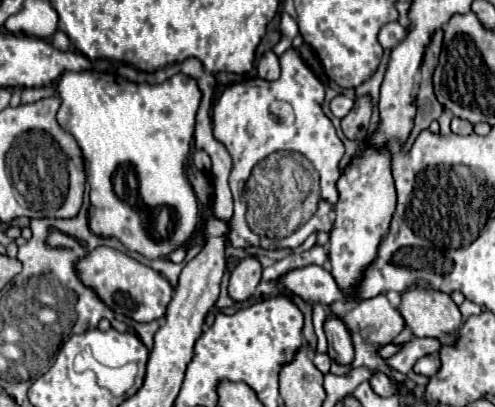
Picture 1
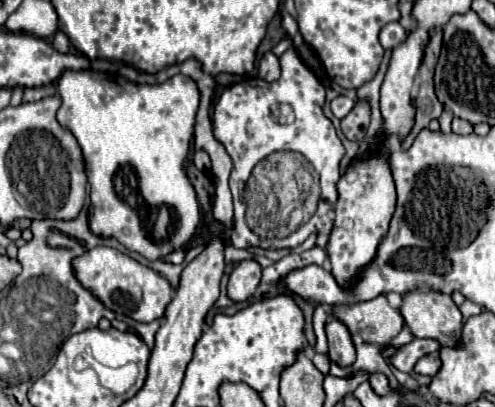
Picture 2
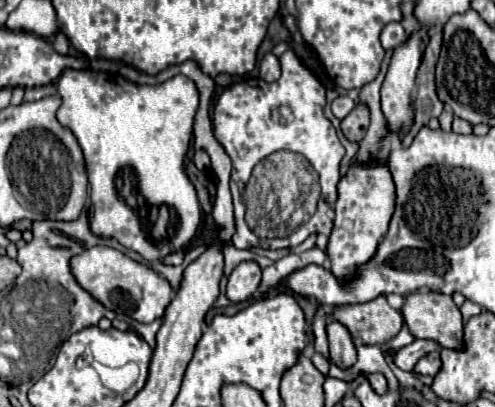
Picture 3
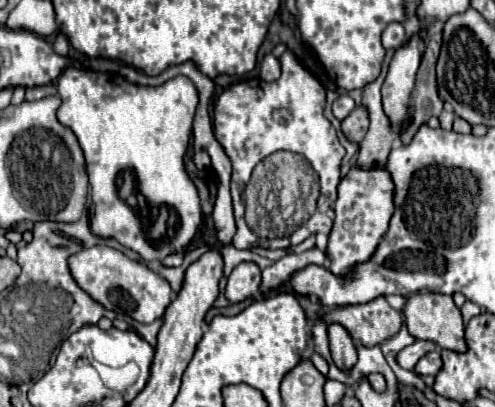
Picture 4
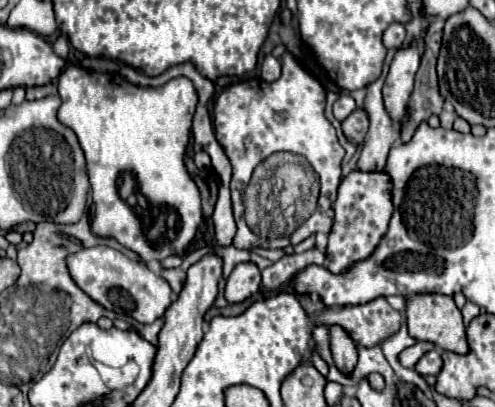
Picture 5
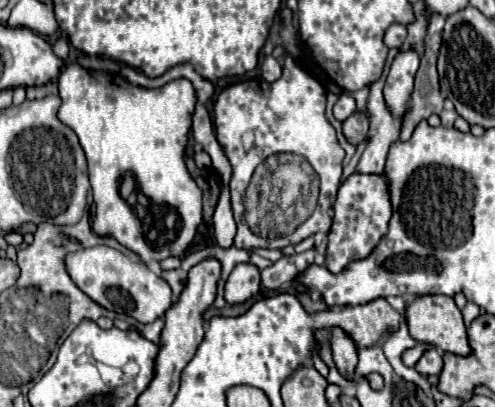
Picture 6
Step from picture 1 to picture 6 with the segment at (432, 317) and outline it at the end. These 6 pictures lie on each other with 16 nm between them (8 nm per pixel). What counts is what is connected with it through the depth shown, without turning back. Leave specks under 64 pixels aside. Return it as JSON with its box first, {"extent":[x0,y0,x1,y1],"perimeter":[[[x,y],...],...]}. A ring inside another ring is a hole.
{"extent":[406,296,470,356],"perimeter":[[[414,296],[414,300],[406,306],[406,322],[410,336],[416,342],[428,342],[444,352],[454,352],[460,356],[470,354],[466,326],[462,322],[462,314],[450,296]]]}

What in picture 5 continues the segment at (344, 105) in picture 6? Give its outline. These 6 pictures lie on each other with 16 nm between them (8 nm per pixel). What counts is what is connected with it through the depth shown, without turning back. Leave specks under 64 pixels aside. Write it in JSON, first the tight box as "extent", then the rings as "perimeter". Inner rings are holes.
{"extent":[334,94,356,122],"perimeter":[[[342,94],[342,96],[334,102],[334,116],[342,122],[354,108],[356,108],[354,100],[352,100],[348,94]]]}

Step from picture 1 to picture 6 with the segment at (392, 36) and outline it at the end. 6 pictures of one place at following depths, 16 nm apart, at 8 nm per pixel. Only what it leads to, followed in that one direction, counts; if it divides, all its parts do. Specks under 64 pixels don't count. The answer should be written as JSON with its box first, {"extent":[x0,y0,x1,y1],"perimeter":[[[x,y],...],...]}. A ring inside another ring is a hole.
{"extent":[384,24,406,48],"perimeter":[[[392,24],[392,26],[388,28],[388,32],[384,34],[384,44],[386,44],[388,48],[400,48],[402,42],[404,42],[404,38],[406,38],[406,26],[402,26],[402,24]]]}

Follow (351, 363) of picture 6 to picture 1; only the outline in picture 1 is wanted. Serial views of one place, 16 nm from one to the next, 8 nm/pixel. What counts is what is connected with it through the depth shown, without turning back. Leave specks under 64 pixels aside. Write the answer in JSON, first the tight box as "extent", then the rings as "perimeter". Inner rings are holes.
{"extent":[324,314,354,364],"perimeter":[[[330,314],[324,322],[324,332],[328,338],[328,354],[334,362],[338,364],[350,364],[354,360],[354,346],[350,340],[350,332],[346,328],[346,324]]]}

